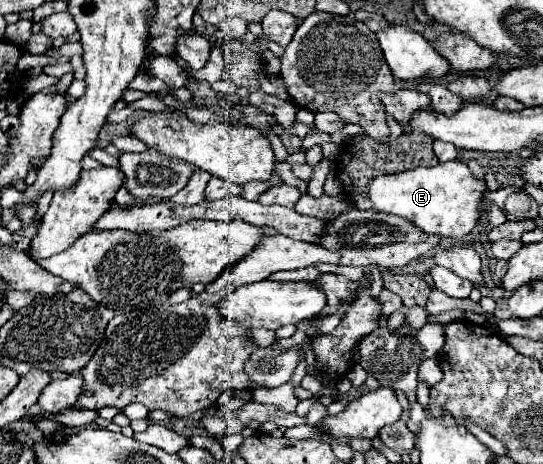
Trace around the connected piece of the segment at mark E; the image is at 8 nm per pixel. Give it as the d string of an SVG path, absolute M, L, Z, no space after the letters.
M462 161L438 163L436 167L416 167L412 171L374 177L366 187L366 197L374 211L400 215L414 223L428 235L462 239L478 223L478 211L482 193L486 191L484 181L476 181Z

